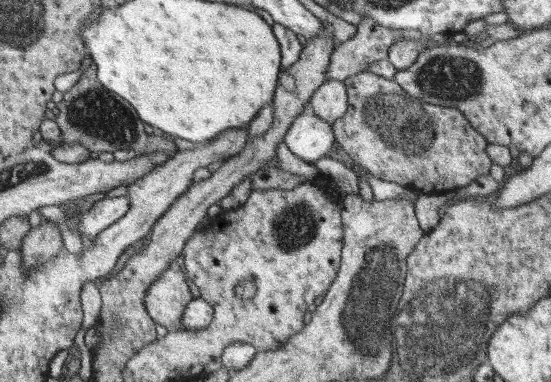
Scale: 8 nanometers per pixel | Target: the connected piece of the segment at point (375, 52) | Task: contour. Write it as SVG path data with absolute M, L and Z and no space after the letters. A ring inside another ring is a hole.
M363 16L354 37L347 42L337 44L331 55L328 68L329 81L346 81L348 77L366 71L366 65L387 59L390 50L382 50L382 46L390 46L390 42L414 38L414 29L396 30L375 24L369 16Z

